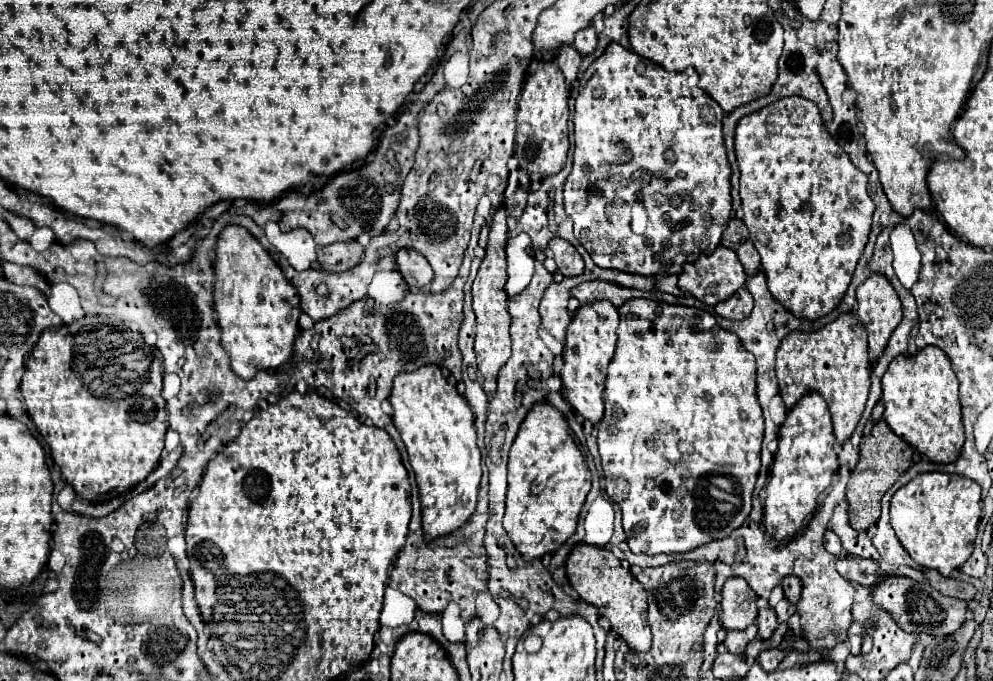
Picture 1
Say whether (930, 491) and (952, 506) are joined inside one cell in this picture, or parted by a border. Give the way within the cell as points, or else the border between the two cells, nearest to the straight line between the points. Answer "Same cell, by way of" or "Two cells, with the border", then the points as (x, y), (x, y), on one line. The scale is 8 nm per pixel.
Same cell, by way of (942, 497)

